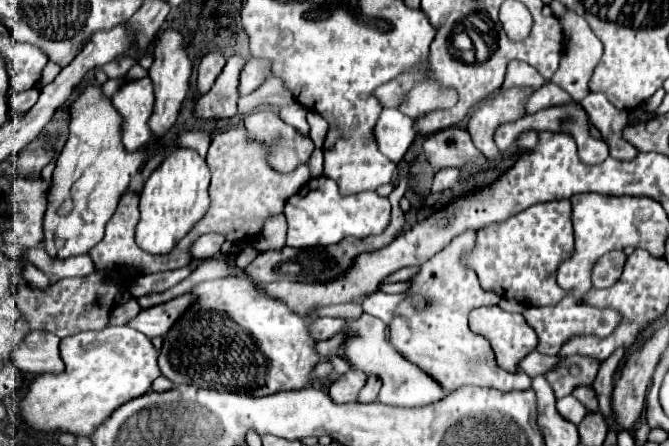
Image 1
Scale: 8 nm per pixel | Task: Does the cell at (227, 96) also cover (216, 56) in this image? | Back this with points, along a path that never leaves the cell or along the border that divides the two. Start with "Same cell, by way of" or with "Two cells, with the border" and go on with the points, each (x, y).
Two cells, with the border (201, 95), (207, 94), (211, 90), (223, 67), (226, 65), (226, 59)

